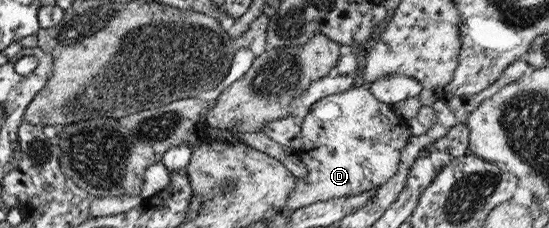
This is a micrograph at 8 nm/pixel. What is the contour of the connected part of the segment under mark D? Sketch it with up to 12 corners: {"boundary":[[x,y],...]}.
{"boundary":[[366,86],[319,99],[286,209],[377,189],[408,120]]}

